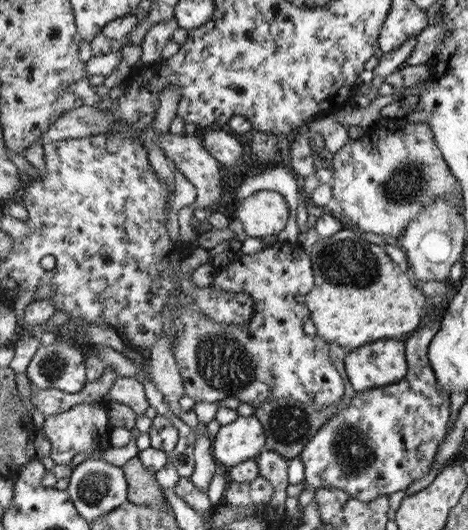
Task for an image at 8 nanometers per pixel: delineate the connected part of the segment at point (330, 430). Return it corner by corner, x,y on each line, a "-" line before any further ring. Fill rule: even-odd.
439,320
431,326
420,328
405,339
408,374
392,385
359,391
349,401
349,406
333,413
301,451
300,459
305,467
307,485
321,488
337,488
347,491
360,502
372,502
381,495
405,491
419,478
427,475
431,460
439,442
447,432
449,422
449,397
440,386
435,369
429,359
429,346
439,332

